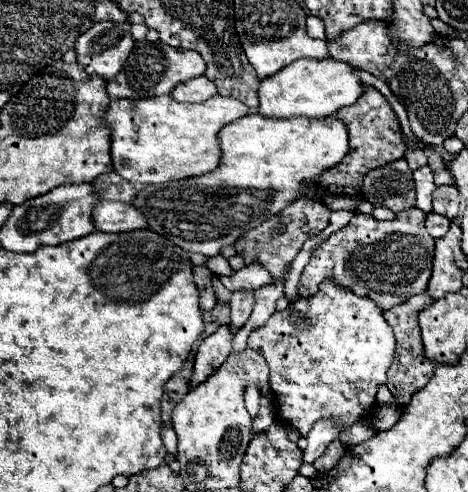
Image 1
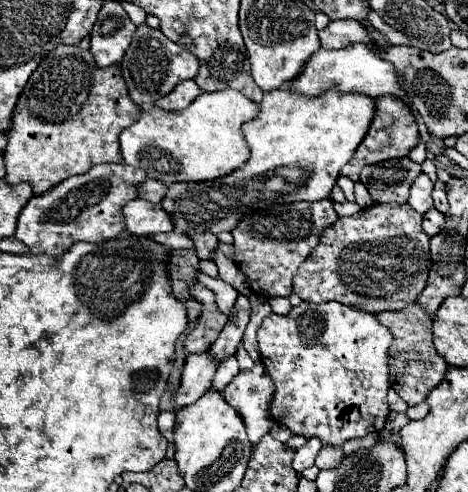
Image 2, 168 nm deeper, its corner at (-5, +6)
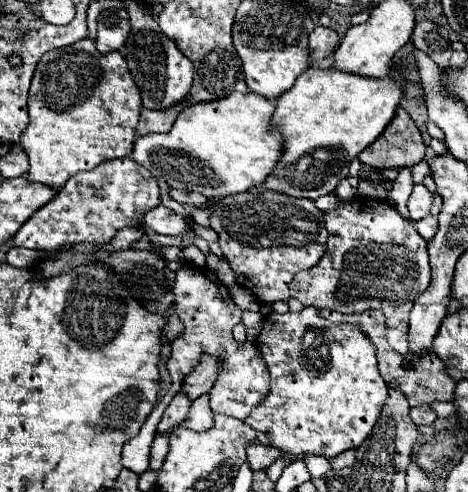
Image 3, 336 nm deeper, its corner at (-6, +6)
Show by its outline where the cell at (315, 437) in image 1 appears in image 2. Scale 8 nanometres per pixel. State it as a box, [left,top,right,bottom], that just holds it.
[291,438,321,474]

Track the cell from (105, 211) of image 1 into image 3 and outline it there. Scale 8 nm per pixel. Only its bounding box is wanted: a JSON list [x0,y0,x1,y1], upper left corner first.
[142,206,186,236]

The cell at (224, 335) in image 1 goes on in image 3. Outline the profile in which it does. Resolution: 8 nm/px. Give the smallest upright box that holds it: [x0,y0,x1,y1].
[156,388,192,434]

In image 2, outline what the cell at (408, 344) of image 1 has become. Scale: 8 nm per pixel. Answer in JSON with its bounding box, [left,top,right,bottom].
[377,304,447,406]

